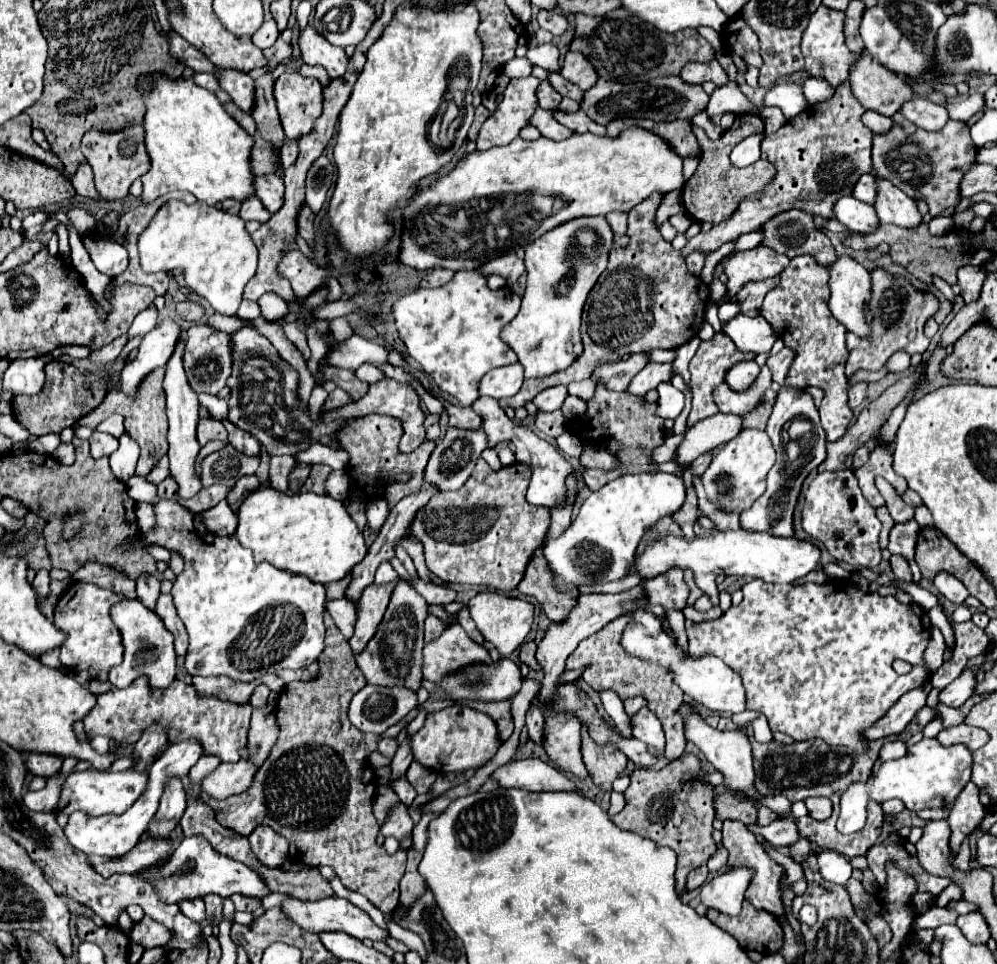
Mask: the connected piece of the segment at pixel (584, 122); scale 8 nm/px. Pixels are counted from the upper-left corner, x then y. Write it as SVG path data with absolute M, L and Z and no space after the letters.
M580 109L576 113L560 113L554 111L554 117L558 119L558 123L566 125L568 129L572 129L572 133L594 133L594 135L606 135L606 127L594 123L592 119L586 117L586 113Z

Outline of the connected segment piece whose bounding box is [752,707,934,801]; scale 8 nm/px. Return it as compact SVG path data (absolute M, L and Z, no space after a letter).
M922 707L916 717L906 725L906 731L902 735L890 735L886 739L870 741L864 749L864 753L850 751L848 747L830 747L822 739L808 739L808 741L794 741L790 745L768 741L758 743L752 739L752 751L754 751L754 771L756 771L756 789L760 795L786 795L790 801L804 801L808 797L828 797L834 801L840 801L840 795L848 789L854 781L866 781L872 773L872 765L878 759L878 751L884 743L900 739L908 741L914 733L922 731L930 719L934 717L934 709Z

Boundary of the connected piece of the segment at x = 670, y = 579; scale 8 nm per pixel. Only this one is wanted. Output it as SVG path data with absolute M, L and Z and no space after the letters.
M668 571L666 575L660 575L656 579L648 579L642 583L642 587L646 589L648 601L650 603L658 603L664 609L674 607L674 609L684 609L690 589L682 579L682 571Z

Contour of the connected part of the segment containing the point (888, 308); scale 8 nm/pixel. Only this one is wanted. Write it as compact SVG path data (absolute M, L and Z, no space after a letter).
M876 269L872 273L872 301L870 311L874 315L872 321L872 335L866 339L860 339L852 333L848 333L848 363L846 363L846 375L852 377L858 369L878 371L892 353L896 351L908 351L912 353L924 353L930 345L930 339L924 335L924 323L936 313L938 299L934 295L924 295L916 291L904 277L892 277L884 269Z

